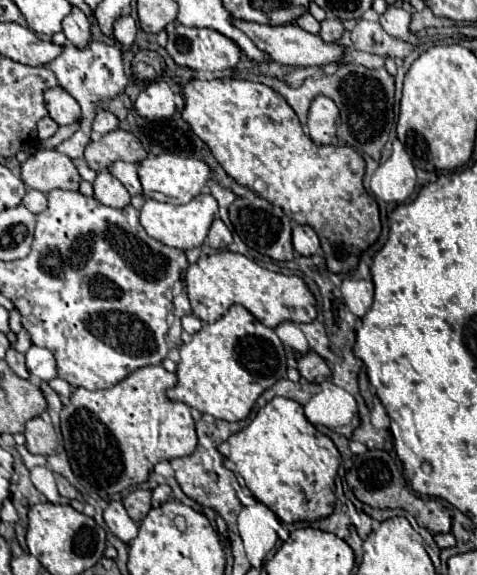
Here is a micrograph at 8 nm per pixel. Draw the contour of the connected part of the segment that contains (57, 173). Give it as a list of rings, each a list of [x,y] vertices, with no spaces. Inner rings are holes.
[[[38,149],[36,155],[22,163],[20,177],[28,187],[42,193],[48,193],[52,189],[78,191],[78,185],[82,181],[72,159],[54,149]]]

